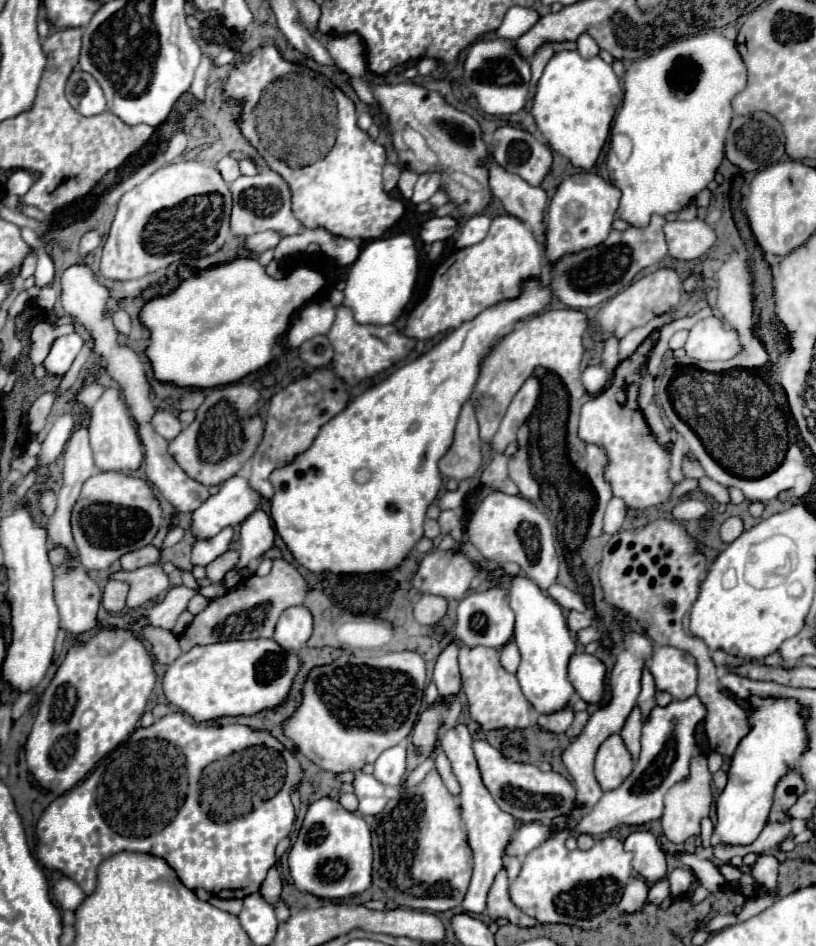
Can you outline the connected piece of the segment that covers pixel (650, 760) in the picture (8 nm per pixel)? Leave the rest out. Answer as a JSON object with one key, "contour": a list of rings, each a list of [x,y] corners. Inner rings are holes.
{"contour":[[[697,696],[687,700],[671,702],[667,708],[653,708],[651,718],[643,724],[641,736],[641,756],[629,774],[629,778],[615,790],[605,792],[603,798],[583,814],[577,826],[571,830],[573,836],[579,834],[605,834],[621,824],[639,826],[651,820],[661,818],[663,814],[663,796],[679,780],[687,778],[689,760],[695,750],[695,726],[705,718],[705,706]]]}

